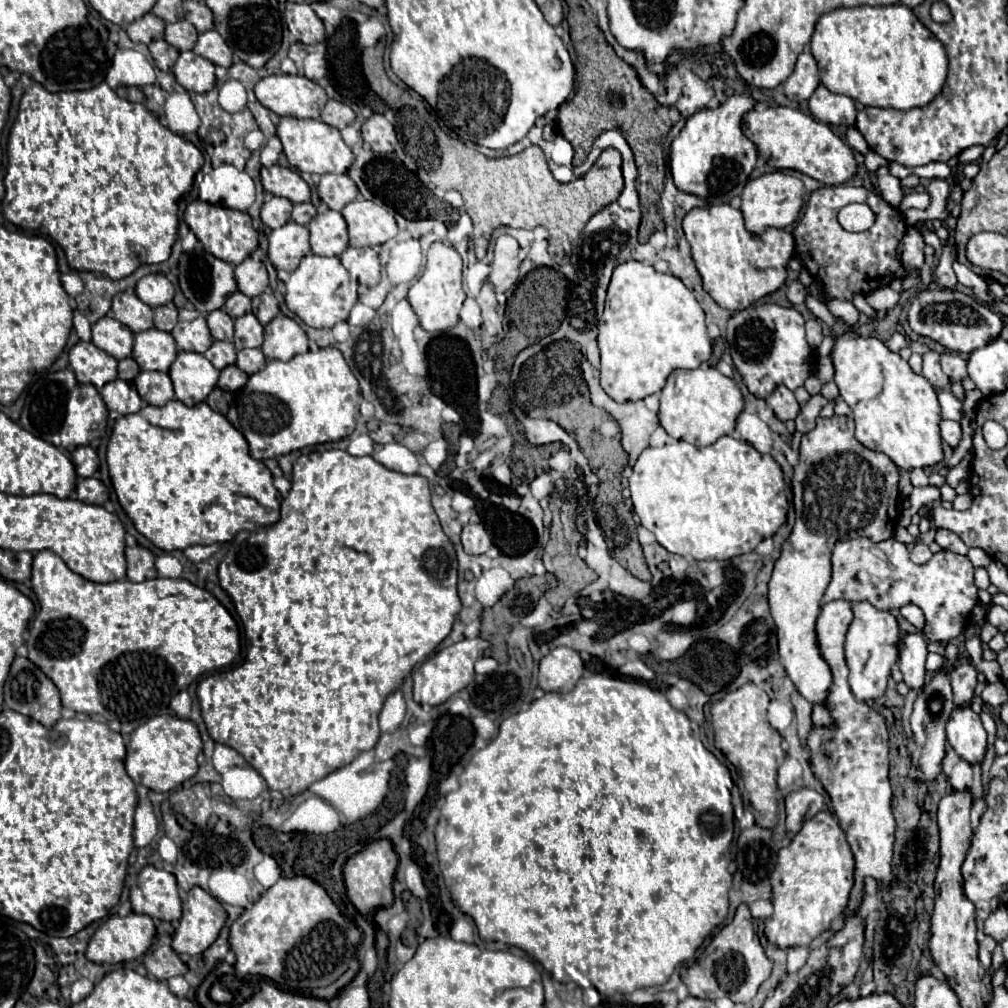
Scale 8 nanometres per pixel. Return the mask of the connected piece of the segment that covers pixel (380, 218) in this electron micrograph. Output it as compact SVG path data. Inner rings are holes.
M363 198L347 204L341 214L349 226L349 244L357 248L385 244L399 232L393 214L385 206Z

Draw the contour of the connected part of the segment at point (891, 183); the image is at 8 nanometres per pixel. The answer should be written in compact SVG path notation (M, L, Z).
M881 166L877 172L877 184L879 184L879 192L881 196L895 208L899 208L899 202L903 198L903 188L899 178L889 174L889 166Z

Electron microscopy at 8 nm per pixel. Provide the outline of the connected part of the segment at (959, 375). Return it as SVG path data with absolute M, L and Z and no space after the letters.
M945 352L941 354L941 366L943 366L943 372L951 378L953 396L957 396L959 400L965 400L965 388L961 386L961 382L967 378L967 360L961 354Z

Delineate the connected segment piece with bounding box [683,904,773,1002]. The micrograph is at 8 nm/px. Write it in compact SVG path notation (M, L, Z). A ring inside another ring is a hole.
M741 904L735 912L733 922L721 928L721 932L705 948L701 958L683 974L683 982L687 984L689 994L697 998L717 1000L727 996L733 1002L749 1002L757 994L757 988L769 978L771 966L773 962L765 956L759 944L749 906Z

